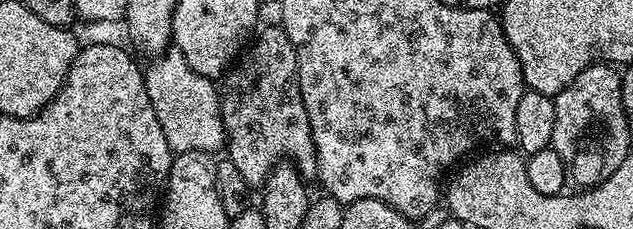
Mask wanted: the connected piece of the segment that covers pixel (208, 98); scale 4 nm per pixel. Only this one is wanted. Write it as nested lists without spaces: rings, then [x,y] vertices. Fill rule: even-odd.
[[[174,47],[158,54],[151,66],[145,69],[145,87],[149,91],[149,103],[157,111],[157,123],[165,131],[172,154],[185,152],[214,154],[214,149],[222,150],[225,145],[223,116],[221,115],[221,93],[216,82],[210,77],[197,75],[189,63]]]

